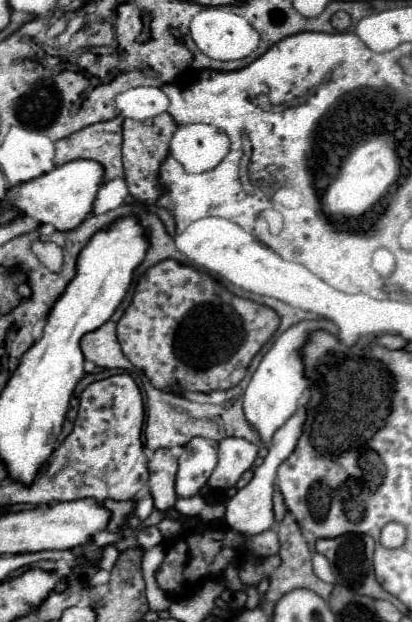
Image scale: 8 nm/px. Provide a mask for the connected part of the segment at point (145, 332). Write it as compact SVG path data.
M165 259L145 271L133 303L117 323L125 357L145 371L161 391L211 393L235 387L251 359L279 327L279 315L265 305L229 293L209 273Z

